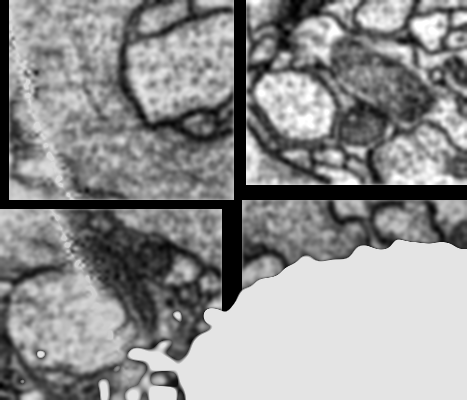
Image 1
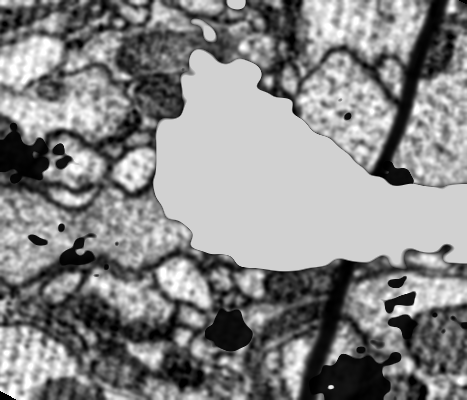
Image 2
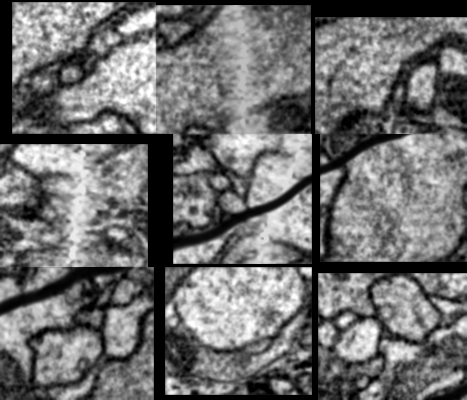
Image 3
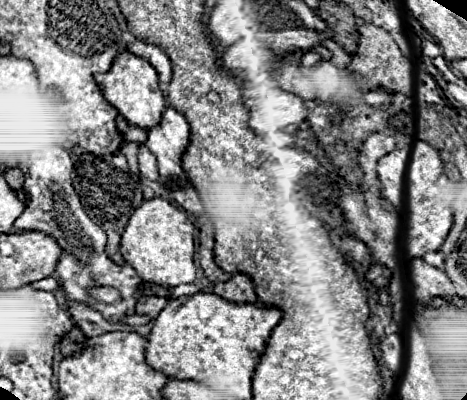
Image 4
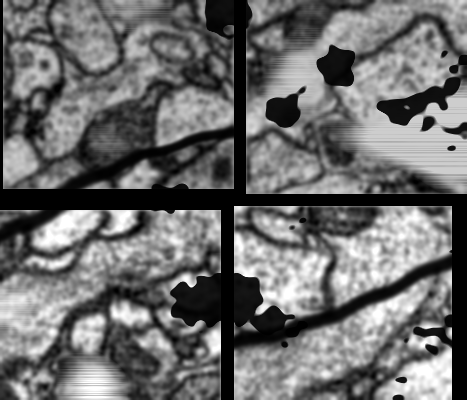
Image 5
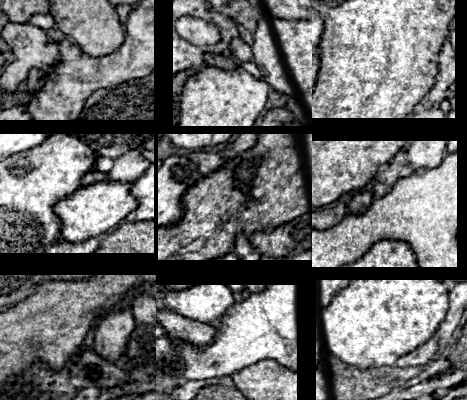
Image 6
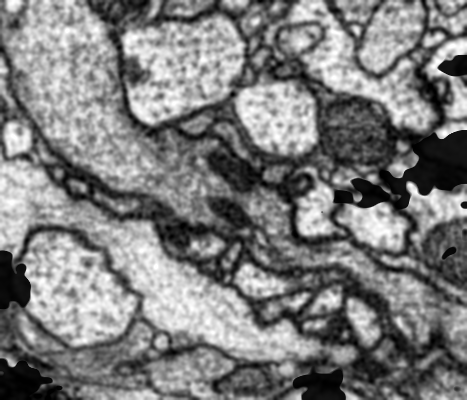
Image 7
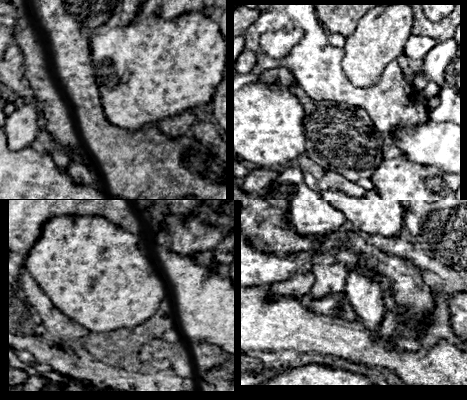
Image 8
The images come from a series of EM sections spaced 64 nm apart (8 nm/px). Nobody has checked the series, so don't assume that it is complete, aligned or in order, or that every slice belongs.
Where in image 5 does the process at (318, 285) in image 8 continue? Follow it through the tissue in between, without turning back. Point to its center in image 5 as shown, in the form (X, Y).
(121, 310)

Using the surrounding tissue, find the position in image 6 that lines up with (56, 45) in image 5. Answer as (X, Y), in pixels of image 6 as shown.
(58, 29)

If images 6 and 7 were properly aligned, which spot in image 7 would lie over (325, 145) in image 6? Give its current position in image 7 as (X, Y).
(113, 134)

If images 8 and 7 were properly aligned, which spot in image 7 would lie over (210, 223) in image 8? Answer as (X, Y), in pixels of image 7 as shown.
(216, 227)

